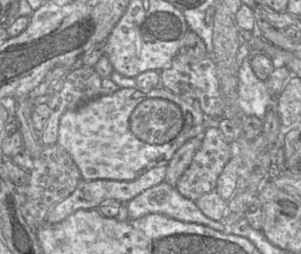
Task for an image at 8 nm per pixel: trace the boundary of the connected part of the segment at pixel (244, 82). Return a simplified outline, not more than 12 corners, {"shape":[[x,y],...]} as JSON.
{"shape":[[249,59],[238,72],[238,104],[263,119],[274,97]]}

